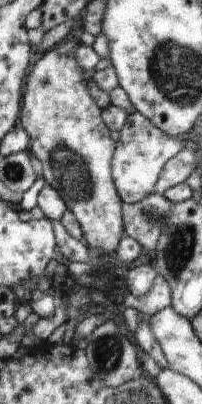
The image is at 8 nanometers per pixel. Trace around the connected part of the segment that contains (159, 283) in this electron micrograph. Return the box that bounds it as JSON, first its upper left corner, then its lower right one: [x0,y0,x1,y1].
[124,275,173,316]

